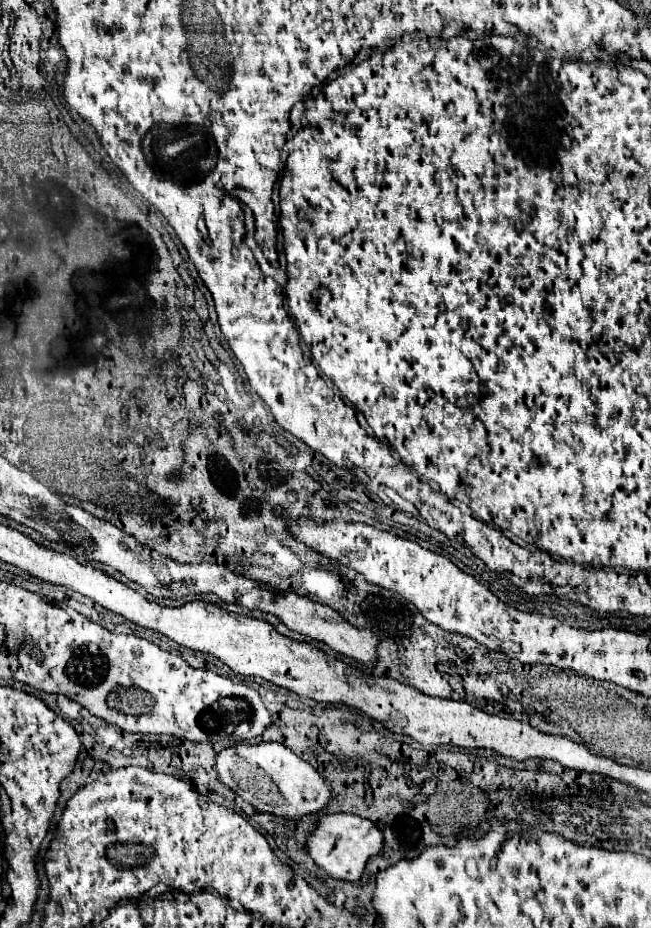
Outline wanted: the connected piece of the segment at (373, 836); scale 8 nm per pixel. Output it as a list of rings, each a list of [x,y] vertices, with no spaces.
[[[347,813],[319,817],[315,829],[307,833],[305,839],[305,851],[315,861],[315,865],[323,869],[329,877],[343,881],[359,881],[367,859],[377,855],[381,847],[383,847],[383,835],[377,829],[377,825],[371,823],[369,819]]]

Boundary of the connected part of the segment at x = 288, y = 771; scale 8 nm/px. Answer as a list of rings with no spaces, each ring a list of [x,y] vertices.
[[[279,741],[225,747],[217,753],[215,771],[217,779],[223,785],[249,801],[257,811],[281,817],[301,817],[307,813],[317,813],[333,797],[331,787],[325,783],[325,779]]]

